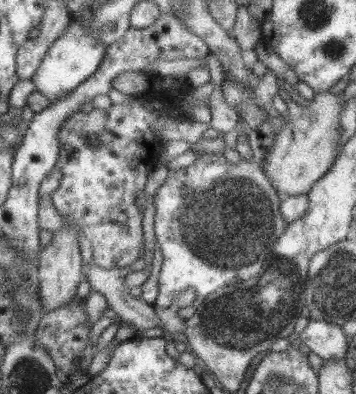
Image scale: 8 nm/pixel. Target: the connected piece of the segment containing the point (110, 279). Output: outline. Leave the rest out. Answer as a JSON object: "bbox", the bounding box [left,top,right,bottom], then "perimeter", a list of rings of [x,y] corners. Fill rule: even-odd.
{"bbox":[83,262,167,334],"perimeter":[[[90,262],[89,266],[83,266],[83,273],[83,279],[87,280],[90,289],[99,292],[105,297],[108,307],[115,312],[119,324],[127,324],[131,328],[139,330],[157,327],[167,334],[150,304],[140,298],[133,297],[129,293],[130,288],[124,282],[125,275],[131,273],[129,266],[118,269],[104,269],[95,265],[94,262]]]}

